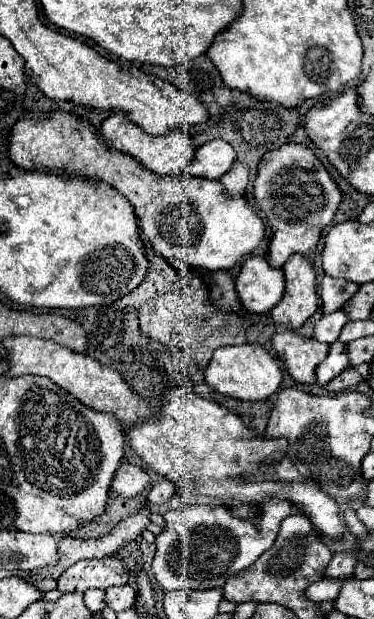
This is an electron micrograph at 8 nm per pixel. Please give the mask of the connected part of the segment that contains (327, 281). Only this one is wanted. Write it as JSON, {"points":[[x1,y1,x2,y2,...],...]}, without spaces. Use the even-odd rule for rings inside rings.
{"points":[[324,275,322,285,320,285,320,299,322,299,324,315,328,315,332,311,338,311,356,291,358,291,356,283]]}

